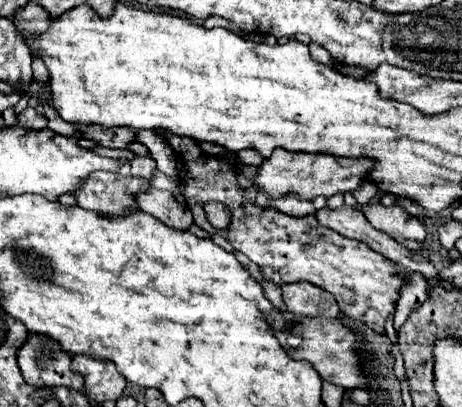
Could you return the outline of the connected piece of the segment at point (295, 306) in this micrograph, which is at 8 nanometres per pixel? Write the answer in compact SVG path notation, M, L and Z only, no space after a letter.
M289 282L283 288L283 300L287 308L297 316L313 316L313 318L337 318L339 306L337 300L313 286L311 282Z

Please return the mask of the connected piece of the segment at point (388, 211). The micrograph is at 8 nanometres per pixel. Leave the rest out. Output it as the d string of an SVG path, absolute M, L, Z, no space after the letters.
M365 204L361 206L363 216L367 216L369 224L393 240L397 240L407 250L419 250L425 242L425 228L419 220L415 220L403 206L383 206L383 204Z

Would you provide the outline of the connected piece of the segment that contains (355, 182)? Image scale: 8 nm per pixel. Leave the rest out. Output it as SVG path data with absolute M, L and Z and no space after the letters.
M275 148L271 158L267 158L261 168L255 184L269 198L277 200L285 194L295 194L299 200L313 200L317 196L333 196L337 192L353 192L363 182L363 172L371 168L371 160L351 160L351 158L335 158L323 154L307 154L307 152L287 152L283 148Z

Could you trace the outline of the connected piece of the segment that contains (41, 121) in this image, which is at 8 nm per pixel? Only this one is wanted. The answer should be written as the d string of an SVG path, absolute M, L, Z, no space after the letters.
M27 107L18 116L18 124L25 128L40 130L47 127L48 119L43 114L38 114L34 108Z

